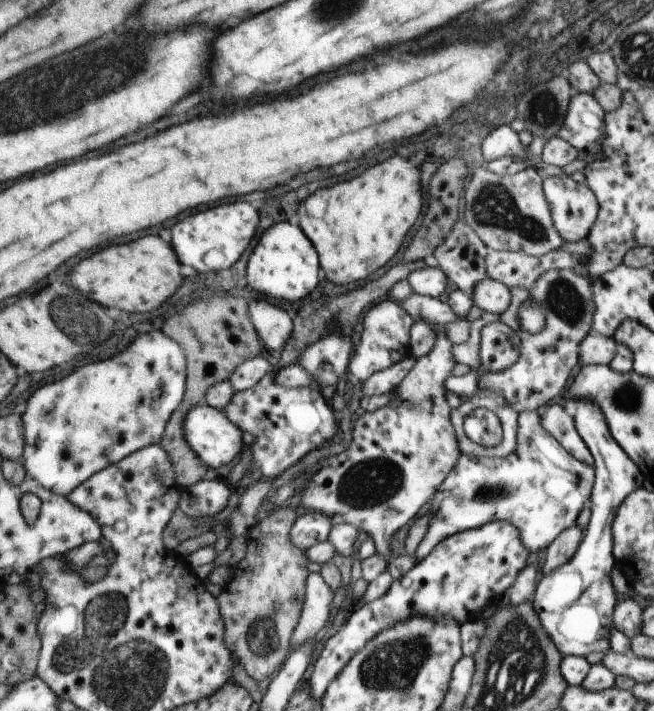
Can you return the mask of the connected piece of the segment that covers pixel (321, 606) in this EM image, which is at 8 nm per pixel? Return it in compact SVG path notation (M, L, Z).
M309 572L305 589L304 612L292 638L292 650L299 650L301 644L312 641L313 636L330 622L331 600L333 600L333 593L319 572Z

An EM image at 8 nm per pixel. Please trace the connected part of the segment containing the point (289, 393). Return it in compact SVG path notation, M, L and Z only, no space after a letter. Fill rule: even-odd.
M269 374L263 377L255 388L236 391L231 404L224 409L231 422L244 430L246 437L251 435L253 444L248 444L251 464L265 478L277 478L287 468L297 464L309 450L321 446L333 436L335 424L327 402L315 388L289 388L271 380Z

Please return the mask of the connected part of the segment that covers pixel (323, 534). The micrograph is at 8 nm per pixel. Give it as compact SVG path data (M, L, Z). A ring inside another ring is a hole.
M309 513L300 515L291 529L291 542L301 550L323 542L331 530L329 518L325 514Z

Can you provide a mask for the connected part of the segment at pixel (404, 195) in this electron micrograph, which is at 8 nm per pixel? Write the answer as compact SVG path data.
M391 156L389 160L367 168L361 176L355 176L329 188L321 188L315 198L309 198L305 200L305 204L301 204L298 218L307 240L319 256L319 266L325 270L325 278L337 286L347 286L369 278L377 268L385 266L395 256L395 252L403 244L407 230L419 216L419 206L421 196L417 168L399 156Z

